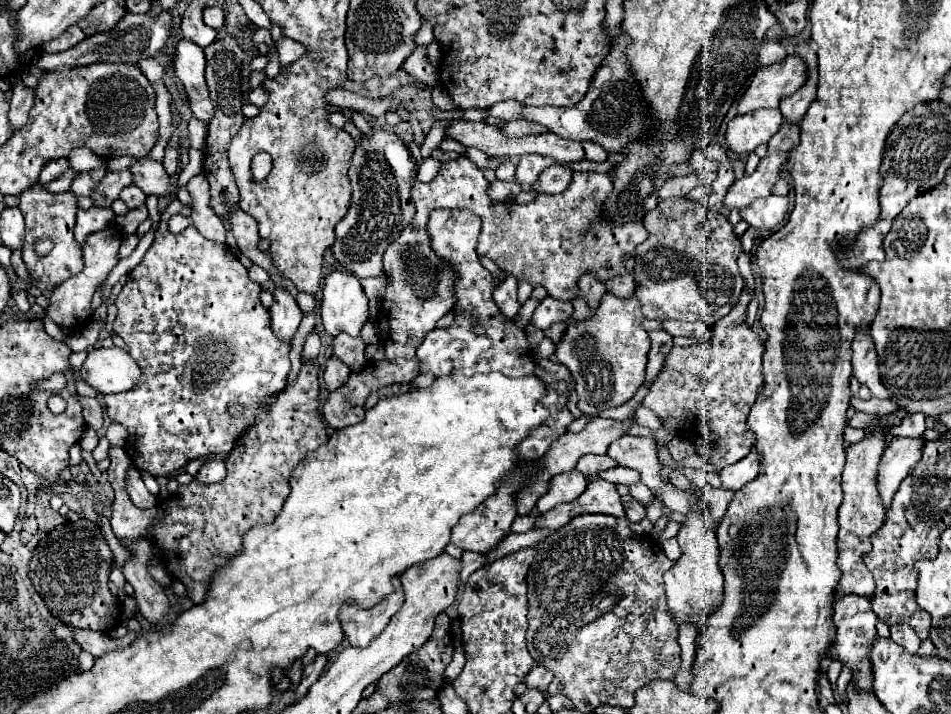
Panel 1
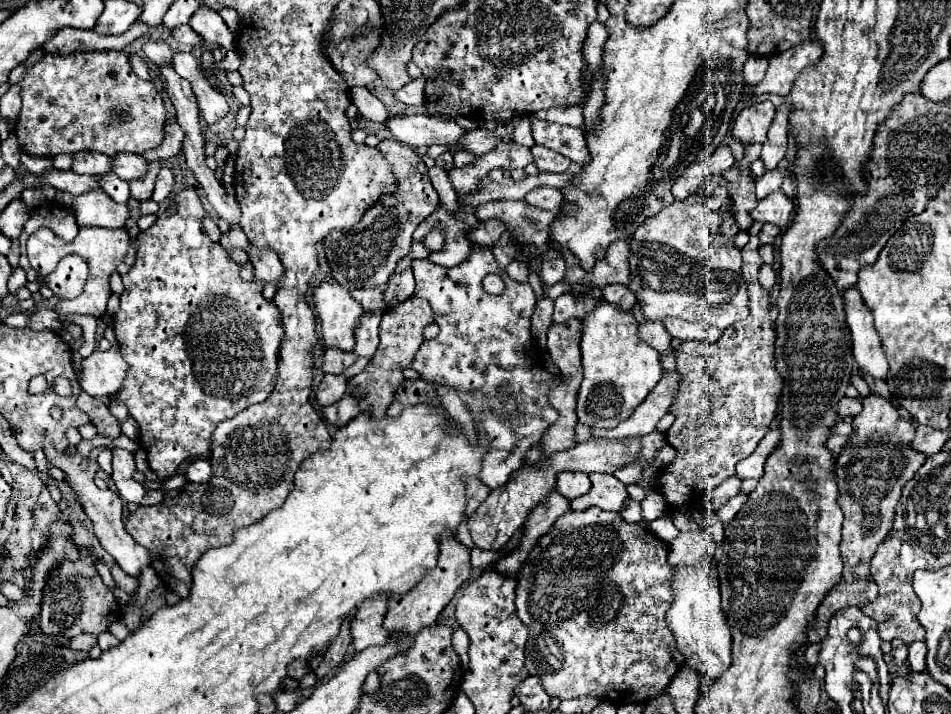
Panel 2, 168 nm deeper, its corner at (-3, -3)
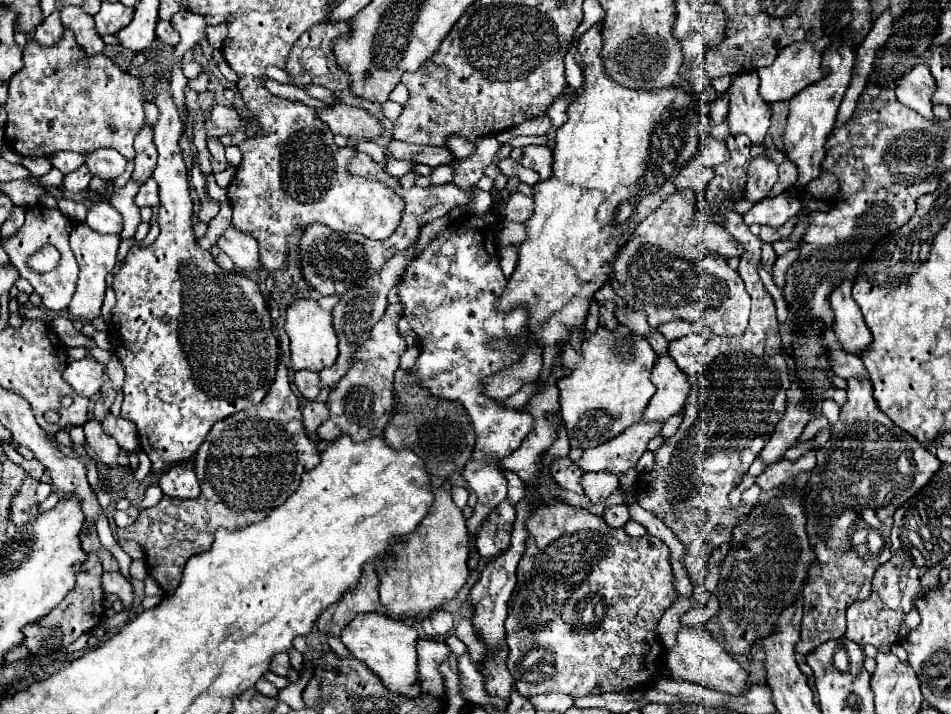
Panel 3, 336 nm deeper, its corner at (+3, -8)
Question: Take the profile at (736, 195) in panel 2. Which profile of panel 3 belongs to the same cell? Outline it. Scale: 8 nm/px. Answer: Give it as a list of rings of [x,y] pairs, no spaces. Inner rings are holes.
[[[729,135],[727,147],[731,159],[715,167],[715,177],[707,189],[707,201],[713,213],[725,221],[725,229],[745,247],[737,271],[753,299],[749,327],[741,337],[707,337],[691,333],[669,343],[669,355],[689,377],[691,391],[683,407],[683,423],[677,433],[665,439],[663,447],[655,451],[653,471],[643,475],[635,491],[637,503],[657,515],[685,545],[687,555],[683,565],[695,587],[705,581],[711,551],[729,543],[735,523],[741,515],[749,513],[731,511],[727,495],[741,481],[743,471],[755,461],[763,443],[771,437],[771,431],[775,431],[775,423],[779,423],[785,413],[785,393],[789,389],[789,369],[781,355],[775,303],[757,271],[761,265],[761,239],[755,237],[741,215],[735,213],[735,203],[743,197],[747,185],[751,141],[747,135]],[[703,459],[707,459],[707,467],[703,467]],[[717,525],[723,525],[725,531],[715,531]]]

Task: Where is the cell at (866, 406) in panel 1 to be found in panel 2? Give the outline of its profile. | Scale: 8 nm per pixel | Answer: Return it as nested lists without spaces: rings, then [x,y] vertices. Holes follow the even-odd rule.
[[[843,397],[838,404],[838,414],[841,418],[846,416],[856,416],[861,412],[862,404],[860,398]]]

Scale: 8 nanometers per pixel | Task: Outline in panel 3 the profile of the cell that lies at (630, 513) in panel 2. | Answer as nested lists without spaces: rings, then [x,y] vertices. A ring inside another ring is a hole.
[[[611,505],[611,507],[605,509],[603,519],[609,527],[623,527],[631,517],[629,517],[627,505]]]

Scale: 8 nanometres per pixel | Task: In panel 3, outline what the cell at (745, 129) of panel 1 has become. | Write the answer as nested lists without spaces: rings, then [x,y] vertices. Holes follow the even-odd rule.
[[[747,71],[735,77],[729,87],[729,131],[731,135],[745,133],[753,145],[765,143],[771,109],[759,97],[759,79],[757,73]]]

